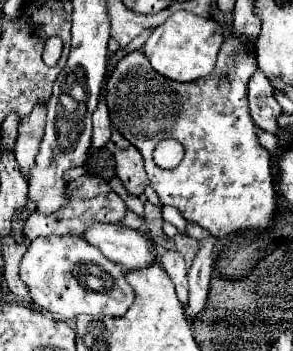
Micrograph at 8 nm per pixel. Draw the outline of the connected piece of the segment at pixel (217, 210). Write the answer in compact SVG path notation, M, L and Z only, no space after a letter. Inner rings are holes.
M229 34L219 50L215 70L207 78L185 84L167 80L151 68L141 50L135 50L115 64L105 86L105 102L111 116L111 126L143 154L145 170L149 174L151 186L161 198L161 204L175 206L187 222L201 224L201 228L207 228L207 232L217 238L225 238L237 230L267 228L275 216L275 182L271 174L271 156L265 148L261 148L257 140L255 124L247 104L247 82L255 68L257 60L253 56L253 50L247 48L243 40ZM163 138L177 138L185 146L185 156L173 170L161 170L151 156Z

